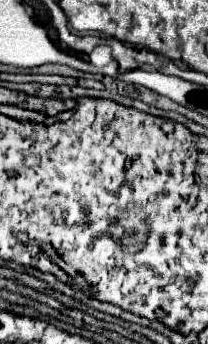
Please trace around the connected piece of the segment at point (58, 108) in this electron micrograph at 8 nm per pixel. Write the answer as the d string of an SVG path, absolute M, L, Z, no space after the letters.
M50 98L50 100L42 100L40 110L44 110L48 116L52 116L54 120L58 120L58 112L62 112L62 100Z

